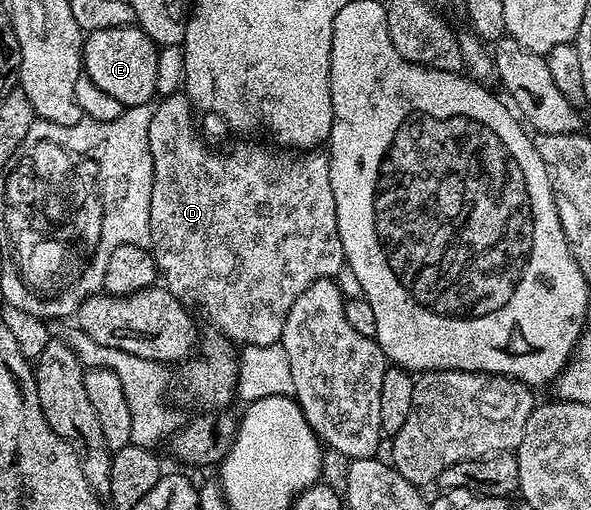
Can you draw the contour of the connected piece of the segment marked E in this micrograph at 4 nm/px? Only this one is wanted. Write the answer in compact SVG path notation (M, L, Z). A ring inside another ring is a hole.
M139 26L89 32L82 44L82 68L98 90L106 90L119 104L137 108L156 96L158 45Z

